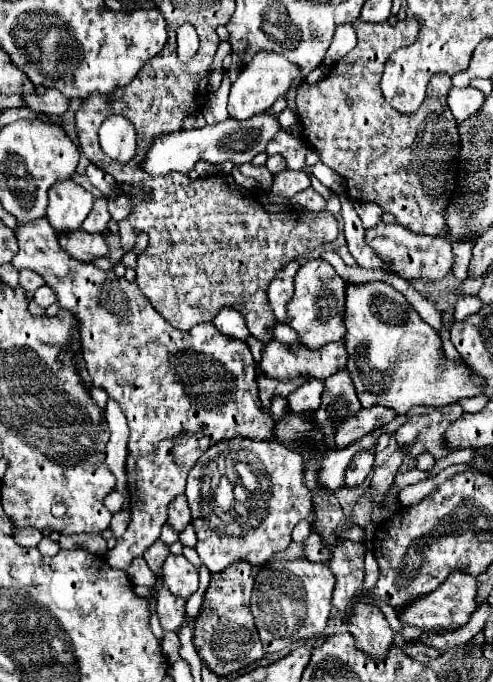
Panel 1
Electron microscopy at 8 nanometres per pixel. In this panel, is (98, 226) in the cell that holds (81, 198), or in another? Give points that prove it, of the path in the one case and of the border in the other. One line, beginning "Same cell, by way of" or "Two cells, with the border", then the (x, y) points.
Two cells, with the border (81, 228), (84, 219), (86, 219), (86, 217), (88, 217), (88, 215), (92, 212), (93, 202), (96, 202), (97, 199)

